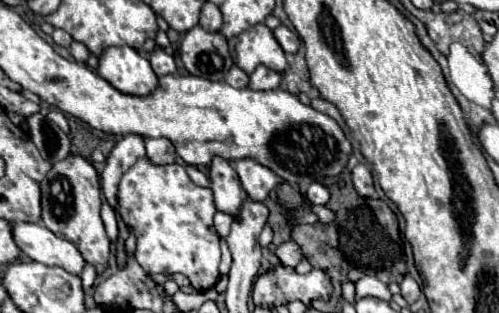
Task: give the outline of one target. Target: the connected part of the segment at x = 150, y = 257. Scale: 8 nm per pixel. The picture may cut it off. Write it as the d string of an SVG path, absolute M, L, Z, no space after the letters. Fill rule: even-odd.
M147 158L137 160L121 178L119 182L119 214L127 226L131 226L137 234L137 262L143 266L145 272L151 274L173 274L181 272L189 276L195 290L203 292L207 288L213 288L219 280L219 260L221 260L221 248L219 248L219 236L213 228L213 216L215 216L215 204L213 204L213 192L209 188L195 186L181 164L167 164L167 166L155 166Z

